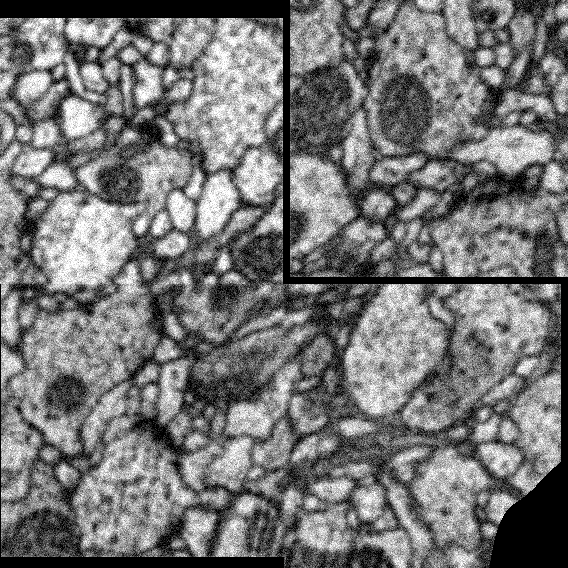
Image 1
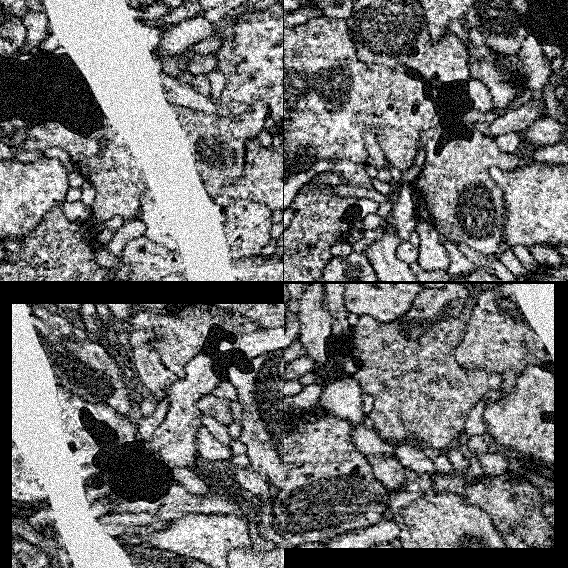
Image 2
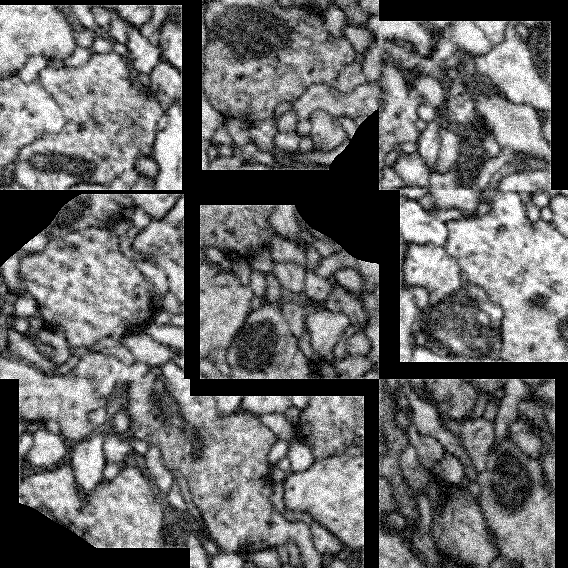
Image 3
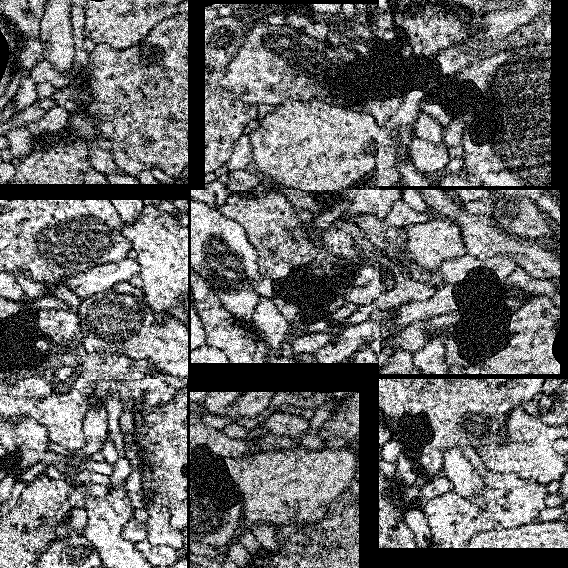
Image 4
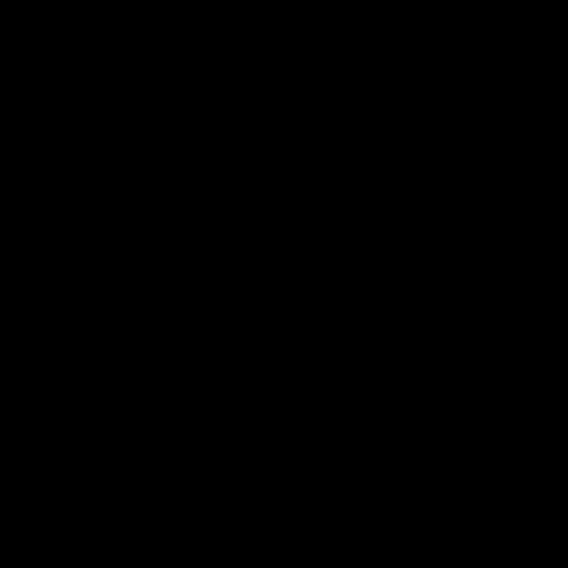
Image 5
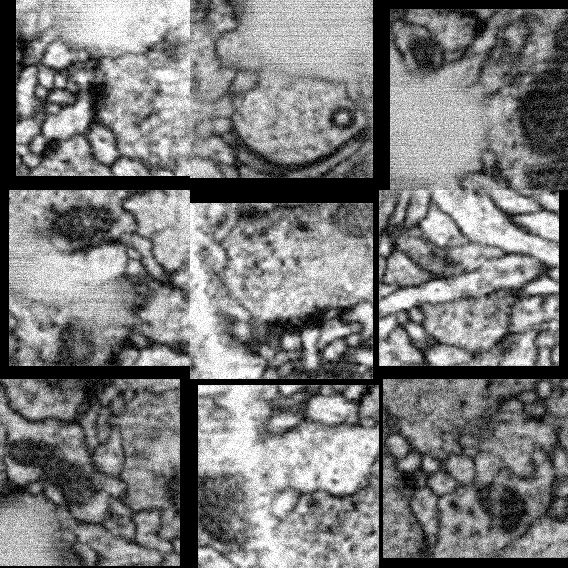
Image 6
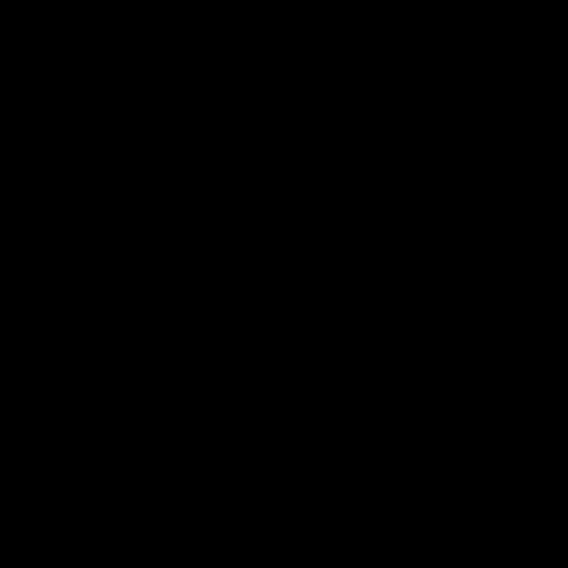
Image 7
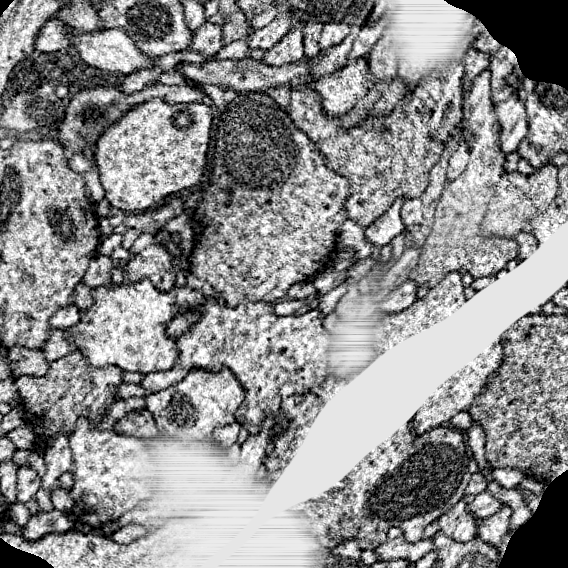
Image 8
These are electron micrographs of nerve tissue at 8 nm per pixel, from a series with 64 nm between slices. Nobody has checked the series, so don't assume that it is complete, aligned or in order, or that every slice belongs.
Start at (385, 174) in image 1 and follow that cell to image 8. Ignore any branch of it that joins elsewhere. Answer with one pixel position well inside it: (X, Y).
(57, 346)

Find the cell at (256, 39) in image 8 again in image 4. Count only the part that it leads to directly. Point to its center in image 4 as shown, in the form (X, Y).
(427, 158)

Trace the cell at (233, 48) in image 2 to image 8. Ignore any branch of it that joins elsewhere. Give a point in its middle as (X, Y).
(476, 62)

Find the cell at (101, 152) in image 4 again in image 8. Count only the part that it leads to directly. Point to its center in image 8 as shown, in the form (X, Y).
(24, 362)

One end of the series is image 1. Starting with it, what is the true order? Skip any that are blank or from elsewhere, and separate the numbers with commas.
1, 3, 2, 4, 6, 8

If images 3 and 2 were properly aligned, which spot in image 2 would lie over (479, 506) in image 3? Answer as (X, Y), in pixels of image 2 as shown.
(499, 537)

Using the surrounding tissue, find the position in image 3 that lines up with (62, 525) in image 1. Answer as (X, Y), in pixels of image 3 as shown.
(70, 214)

